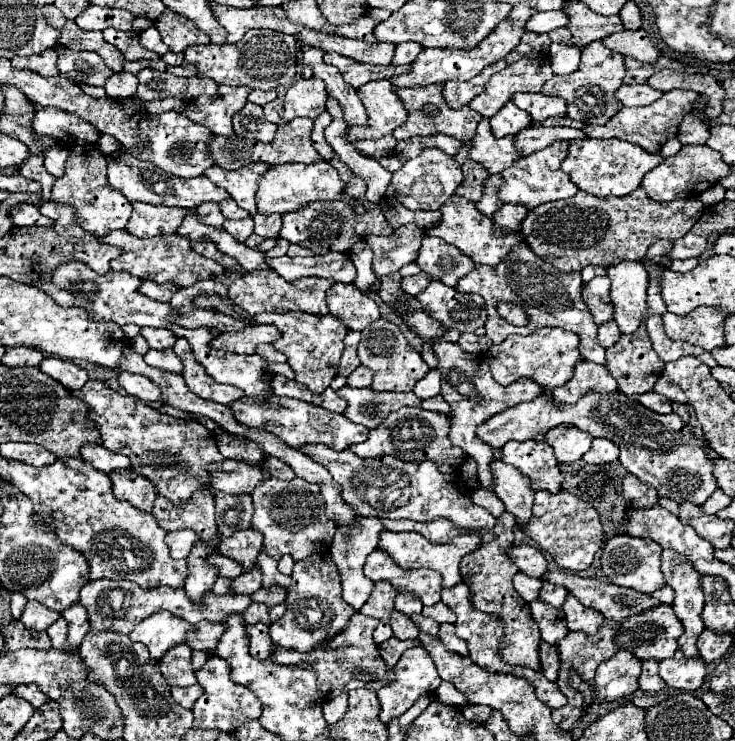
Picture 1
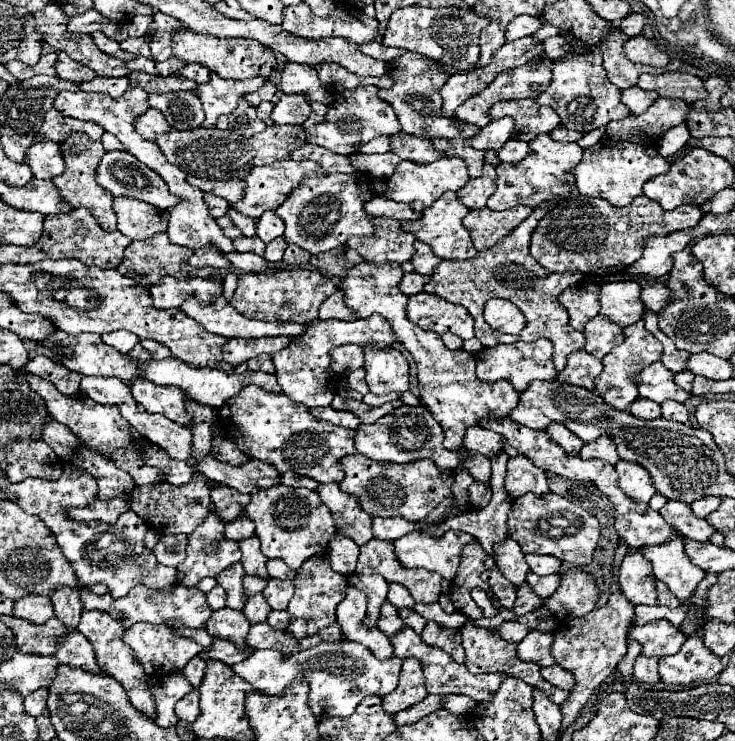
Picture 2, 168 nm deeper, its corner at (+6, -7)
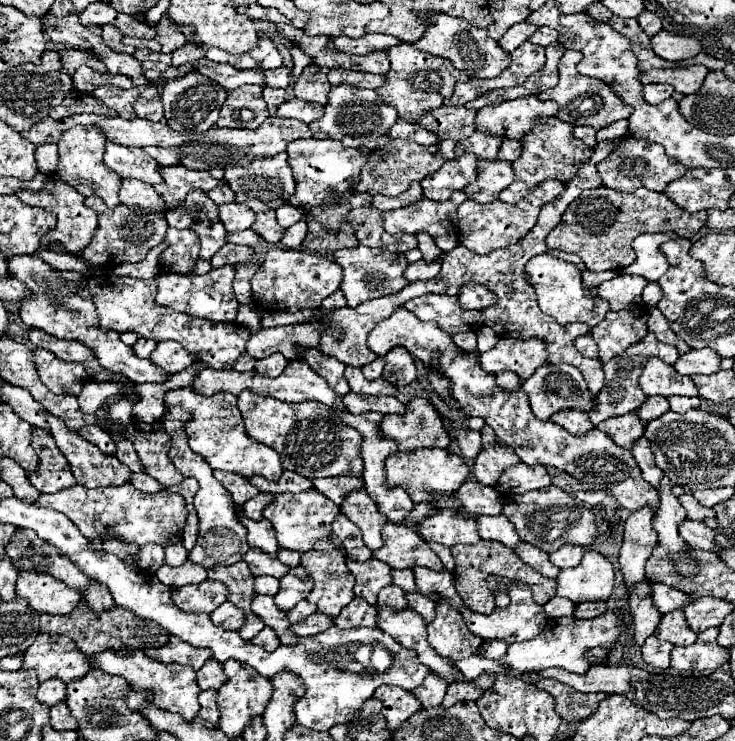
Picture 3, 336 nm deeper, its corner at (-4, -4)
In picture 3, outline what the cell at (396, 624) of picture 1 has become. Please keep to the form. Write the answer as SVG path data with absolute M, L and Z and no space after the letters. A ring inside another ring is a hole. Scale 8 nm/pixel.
M393 584L383 588L383 592L379 592L379 608L391 608L395 612L407 608L407 600L405 600L405 592L401 588L395 588Z

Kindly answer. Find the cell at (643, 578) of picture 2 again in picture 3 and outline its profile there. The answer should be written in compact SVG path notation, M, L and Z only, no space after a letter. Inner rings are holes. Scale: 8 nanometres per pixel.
M649 582L649 586L651 586L651 600L653 600L653 604L657 606L657 610L661 614L677 610L679 606L683 606L683 604L689 602L689 598L681 590L667 588L667 586L657 584L657 582Z

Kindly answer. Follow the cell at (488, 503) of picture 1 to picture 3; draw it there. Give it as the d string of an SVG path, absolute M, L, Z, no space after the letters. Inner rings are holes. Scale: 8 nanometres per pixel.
M483 428L481 430L483 436L483 452L479 454L479 460L475 460L473 464L473 474L477 478L477 482L485 484L485 486L497 486L503 470L519 464L519 456L511 450L511 446L503 444L495 432L491 432L491 428Z

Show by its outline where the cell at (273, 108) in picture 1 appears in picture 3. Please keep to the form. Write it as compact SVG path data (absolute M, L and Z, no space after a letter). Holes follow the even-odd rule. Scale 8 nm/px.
M263 88L263 98L265 98L265 102L267 102L269 114L275 116L277 106L285 100L285 90L281 90L281 88Z

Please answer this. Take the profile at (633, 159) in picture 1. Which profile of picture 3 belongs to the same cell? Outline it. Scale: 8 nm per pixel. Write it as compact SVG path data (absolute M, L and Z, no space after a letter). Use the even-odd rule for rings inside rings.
M627 134L625 138L619 140L619 146L597 164L597 172L603 180L603 186L619 190L619 192L635 192L637 188L647 188L647 190L663 190L669 182L677 180L687 172L683 164L677 160L669 158L665 154L665 148L661 144L653 144L643 138L635 138Z

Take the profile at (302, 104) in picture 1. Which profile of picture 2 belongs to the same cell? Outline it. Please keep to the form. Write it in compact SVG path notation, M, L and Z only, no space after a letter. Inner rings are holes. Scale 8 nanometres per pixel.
M281 95L277 101L271 119L277 125L301 125L311 115L311 105L305 101L305 95Z

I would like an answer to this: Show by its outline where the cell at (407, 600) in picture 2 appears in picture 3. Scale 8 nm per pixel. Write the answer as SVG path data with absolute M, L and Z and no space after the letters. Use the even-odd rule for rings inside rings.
M393 570L393 584L399 586L403 592L417 592L413 570Z

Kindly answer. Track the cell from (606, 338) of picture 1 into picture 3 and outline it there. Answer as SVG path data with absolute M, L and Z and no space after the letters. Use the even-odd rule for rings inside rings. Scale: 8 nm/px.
M641 308L607 312L607 316L591 328L591 336L599 348L599 360L607 362L625 352L631 344L647 334L647 314Z

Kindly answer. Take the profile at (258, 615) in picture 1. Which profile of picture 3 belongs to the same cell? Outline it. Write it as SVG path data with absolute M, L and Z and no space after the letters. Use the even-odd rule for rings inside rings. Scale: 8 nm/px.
M257 576L255 578L255 592L275 596L279 592L279 580L275 580L273 576Z

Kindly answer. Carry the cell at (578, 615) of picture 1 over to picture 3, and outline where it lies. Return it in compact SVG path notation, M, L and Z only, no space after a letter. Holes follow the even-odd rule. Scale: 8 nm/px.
M593 550L583 554L583 560L581 560L579 566L561 570L559 580L557 580L557 596L569 598L575 604L581 604L581 602L607 602L611 592L613 592L613 566L605 556L601 556L599 552L593 552Z

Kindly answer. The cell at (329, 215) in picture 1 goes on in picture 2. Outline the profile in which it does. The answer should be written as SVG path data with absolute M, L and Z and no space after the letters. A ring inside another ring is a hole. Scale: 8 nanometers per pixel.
M305 143L297 151L291 153L291 159L305 161L311 159L321 165L321 171L305 175L299 187L285 199L281 207L275 209L277 215L285 221L285 239L287 243L295 243L309 253L323 253L333 247L345 245L349 237L371 235L375 229L371 225L371 217L365 213L363 205L371 199L371 189L365 173L359 173L349 161L347 155L331 153L323 147Z

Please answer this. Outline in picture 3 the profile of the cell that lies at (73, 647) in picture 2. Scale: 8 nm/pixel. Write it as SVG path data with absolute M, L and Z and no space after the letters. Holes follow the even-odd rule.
M107 648L107 650L91 654L87 658L89 658L91 668L99 668L107 674L123 676L135 692L151 694L149 704L155 704L157 708L167 710L167 712L177 712L187 722L191 722L197 716L197 712L199 712L197 696L199 696L201 688L197 686L197 674L195 674L193 668L187 668L187 666L181 666L181 664L179 666L177 664L161 664L161 662L145 656L143 650L113 650L113 648Z

